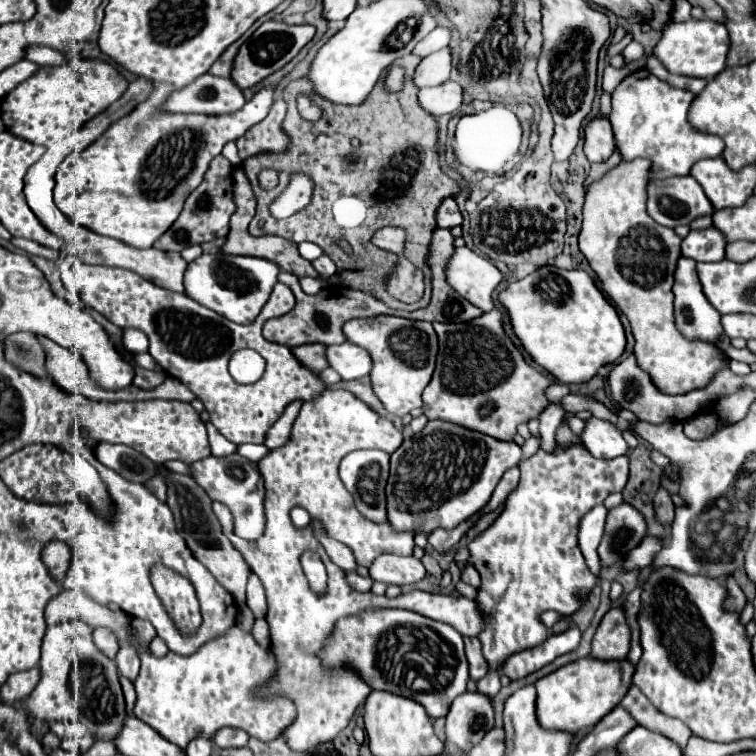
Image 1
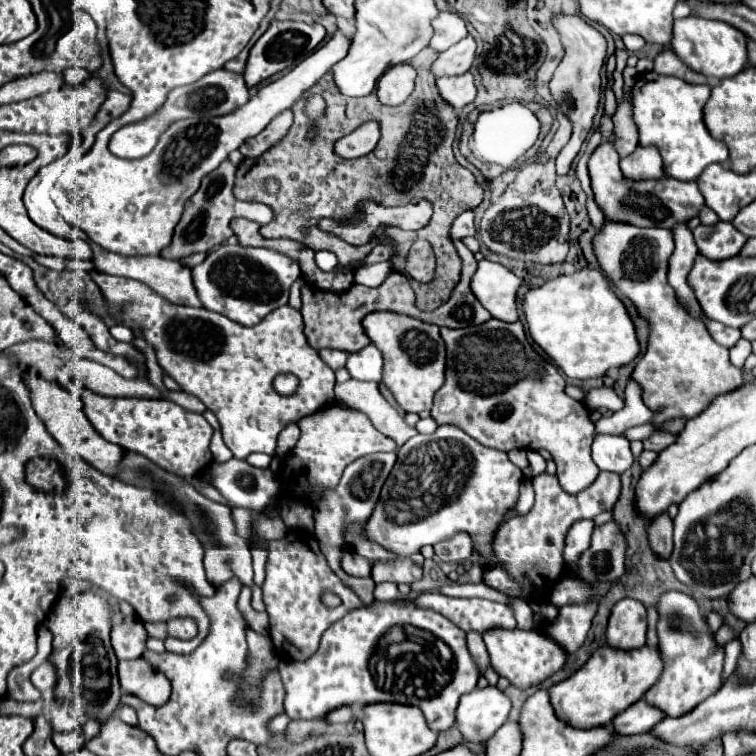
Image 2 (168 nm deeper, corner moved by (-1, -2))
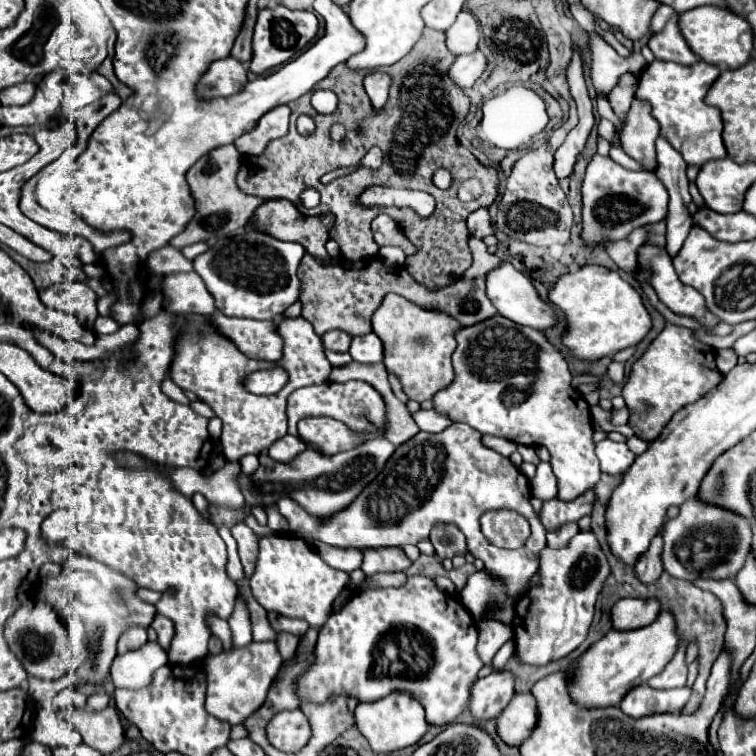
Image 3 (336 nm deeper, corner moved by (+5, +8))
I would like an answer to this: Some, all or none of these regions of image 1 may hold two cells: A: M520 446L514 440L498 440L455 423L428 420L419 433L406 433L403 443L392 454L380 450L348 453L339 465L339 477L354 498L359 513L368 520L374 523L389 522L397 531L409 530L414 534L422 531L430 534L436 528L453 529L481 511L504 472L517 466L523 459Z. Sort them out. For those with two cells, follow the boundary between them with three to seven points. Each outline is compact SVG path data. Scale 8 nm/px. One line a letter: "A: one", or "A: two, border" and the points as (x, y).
A: two, border (390, 454), (388, 477), (384, 487), (388, 521)

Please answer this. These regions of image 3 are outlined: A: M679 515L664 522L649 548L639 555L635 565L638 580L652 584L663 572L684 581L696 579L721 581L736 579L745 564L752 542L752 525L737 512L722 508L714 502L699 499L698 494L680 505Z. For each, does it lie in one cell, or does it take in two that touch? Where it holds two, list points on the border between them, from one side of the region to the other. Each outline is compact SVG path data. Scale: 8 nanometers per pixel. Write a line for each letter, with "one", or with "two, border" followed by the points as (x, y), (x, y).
A: two, border (661, 531), (663, 544), (661, 546), (660, 558), (661, 567), (664, 571)

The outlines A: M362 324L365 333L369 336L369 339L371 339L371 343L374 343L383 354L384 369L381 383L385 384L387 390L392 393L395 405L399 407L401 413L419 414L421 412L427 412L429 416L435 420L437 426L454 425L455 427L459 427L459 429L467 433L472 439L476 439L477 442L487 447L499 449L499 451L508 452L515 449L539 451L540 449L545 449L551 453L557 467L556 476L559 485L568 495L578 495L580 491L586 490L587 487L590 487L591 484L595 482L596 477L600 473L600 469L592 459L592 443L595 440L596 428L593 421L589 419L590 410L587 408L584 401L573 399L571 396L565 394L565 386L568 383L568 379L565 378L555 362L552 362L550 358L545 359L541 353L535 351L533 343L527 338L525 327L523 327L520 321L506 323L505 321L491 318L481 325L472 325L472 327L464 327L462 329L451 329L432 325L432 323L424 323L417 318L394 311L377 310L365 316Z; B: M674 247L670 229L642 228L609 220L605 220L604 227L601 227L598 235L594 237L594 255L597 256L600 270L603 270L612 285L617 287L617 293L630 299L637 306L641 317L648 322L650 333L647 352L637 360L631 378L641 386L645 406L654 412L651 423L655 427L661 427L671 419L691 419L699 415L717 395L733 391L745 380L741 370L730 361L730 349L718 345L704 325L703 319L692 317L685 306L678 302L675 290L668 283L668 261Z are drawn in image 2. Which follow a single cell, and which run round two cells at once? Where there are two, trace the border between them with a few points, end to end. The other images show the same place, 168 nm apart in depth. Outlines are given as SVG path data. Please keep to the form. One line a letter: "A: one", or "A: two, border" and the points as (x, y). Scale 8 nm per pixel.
A: two, border (440, 327), (439, 334), (444, 340), (446, 350), (445, 378), (433, 395), (429, 412)
B: one

